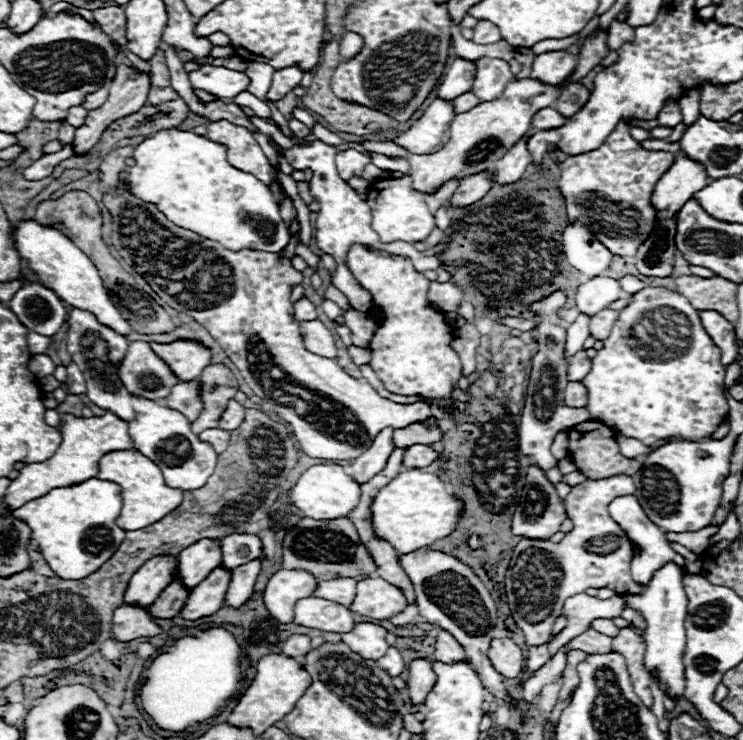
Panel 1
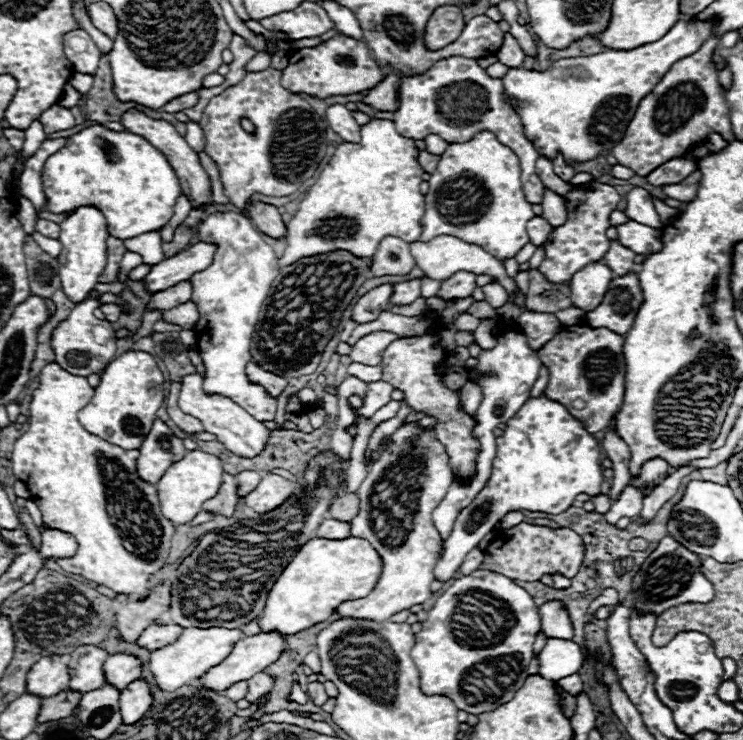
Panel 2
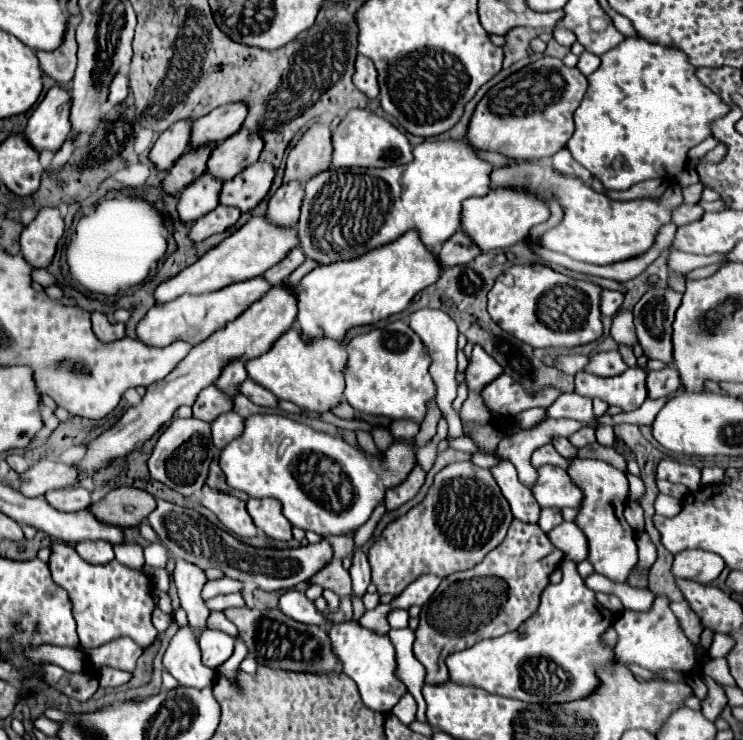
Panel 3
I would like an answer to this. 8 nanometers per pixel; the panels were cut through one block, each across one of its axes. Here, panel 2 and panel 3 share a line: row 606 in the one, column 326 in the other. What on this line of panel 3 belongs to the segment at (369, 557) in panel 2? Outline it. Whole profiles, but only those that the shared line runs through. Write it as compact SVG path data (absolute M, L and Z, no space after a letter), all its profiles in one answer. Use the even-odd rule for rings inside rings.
M408 230L394 242L378 246L354 260L320 264L296 286L298 326L302 336L342 340L352 326L380 322L402 312L408 302L442 274L436 254L428 250L416 230Z

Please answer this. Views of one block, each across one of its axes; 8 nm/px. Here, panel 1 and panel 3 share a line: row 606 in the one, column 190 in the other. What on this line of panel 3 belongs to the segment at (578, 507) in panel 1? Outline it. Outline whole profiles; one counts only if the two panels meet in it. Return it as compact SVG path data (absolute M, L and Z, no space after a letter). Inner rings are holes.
M158 500L158 506L148 516L148 522L174 558L192 562L202 570L218 566L228 578L234 580L272 580L274 590L288 590L300 582L310 580L318 570L332 560L332 546L328 540L322 540L318 544L304 544L292 550L272 550L272 548L260 550L242 544L226 530L210 524L196 510L184 510L164 500Z

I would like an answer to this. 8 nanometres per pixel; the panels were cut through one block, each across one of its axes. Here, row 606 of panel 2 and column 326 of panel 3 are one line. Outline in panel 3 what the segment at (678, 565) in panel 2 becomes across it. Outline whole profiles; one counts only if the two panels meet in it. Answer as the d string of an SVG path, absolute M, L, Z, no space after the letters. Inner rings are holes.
M226 608L224 610L226 618L236 624L238 636L244 640L248 654L264 666L270 668L280 668L280 670L296 670L296 672L316 672L316 674L326 674L326 672L342 672L340 662L336 656L332 656L330 640L324 628L312 626L312 624L302 624L286 614L282 610L256 610L256 608Z

